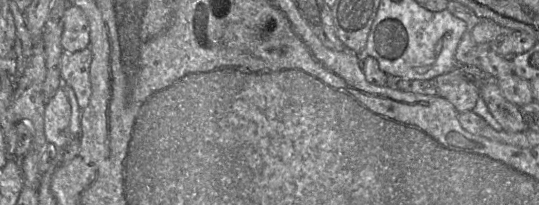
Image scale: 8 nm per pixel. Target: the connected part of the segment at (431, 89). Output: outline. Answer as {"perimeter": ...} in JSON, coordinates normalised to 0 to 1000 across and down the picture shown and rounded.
{"perimeter":[[[852,327],[800,385],[744,385],[735,429],[766,454],[818,468],[829,483],[850,551],[876,541],[891,468],[891,439]]]}

